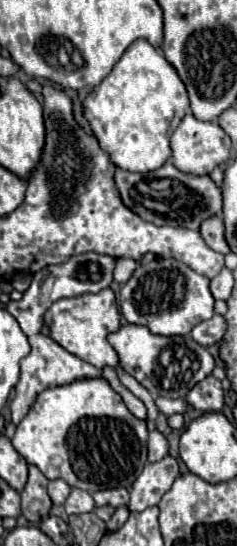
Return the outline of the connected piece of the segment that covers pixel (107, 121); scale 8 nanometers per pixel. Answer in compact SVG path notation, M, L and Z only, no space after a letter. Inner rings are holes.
M137 39L113 71L85 97L83 111L101 149L111 155L119 169L147 173L159 169L171 157L169 137L183 115L190 112L190 103L175 67L147 39Z

